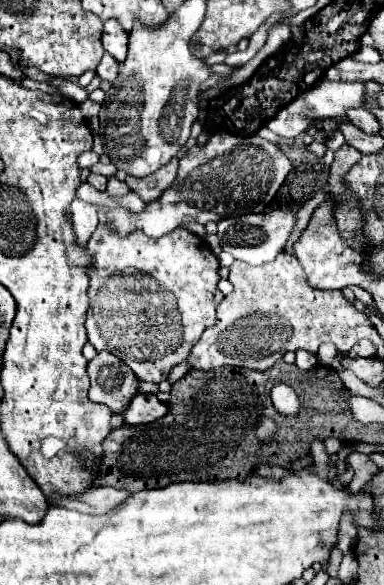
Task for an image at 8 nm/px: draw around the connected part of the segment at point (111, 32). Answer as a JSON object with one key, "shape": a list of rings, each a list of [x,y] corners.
{"shape":[[[108,20],[104,24],[104,32],[102,32],[102,44],[104,50],[114,56],[118,62],[126,60],[126,46],[128,46],[128,34],[122,30],[118,20]]]}

